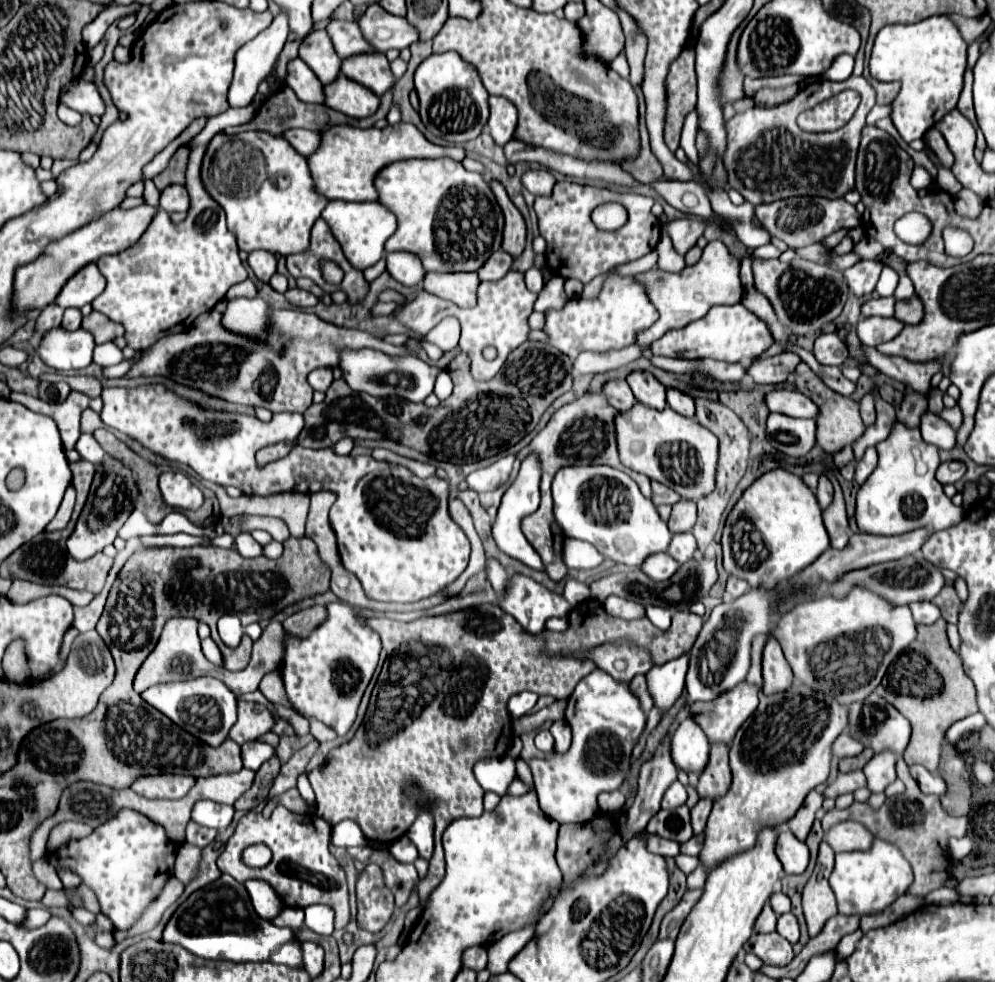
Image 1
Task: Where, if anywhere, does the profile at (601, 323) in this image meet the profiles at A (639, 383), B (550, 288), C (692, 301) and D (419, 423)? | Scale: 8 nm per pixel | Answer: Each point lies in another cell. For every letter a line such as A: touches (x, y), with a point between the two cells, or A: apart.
A: apart
B: touches (558, 309)
C: touches (651, 304)
D: touches (560, 351)

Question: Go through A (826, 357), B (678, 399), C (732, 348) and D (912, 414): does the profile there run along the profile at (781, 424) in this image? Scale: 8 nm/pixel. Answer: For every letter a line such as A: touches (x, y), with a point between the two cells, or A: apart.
A: apart
B: apart
C: apart
D: apart

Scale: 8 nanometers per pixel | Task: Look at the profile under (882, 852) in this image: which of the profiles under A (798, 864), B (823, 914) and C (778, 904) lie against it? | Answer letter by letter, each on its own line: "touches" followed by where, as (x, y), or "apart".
A: apart
B: touches (831, 887)
C: apart

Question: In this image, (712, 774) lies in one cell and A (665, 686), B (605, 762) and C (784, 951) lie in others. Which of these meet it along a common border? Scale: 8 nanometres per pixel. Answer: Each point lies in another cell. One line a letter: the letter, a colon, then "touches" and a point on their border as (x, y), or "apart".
A: apart
B: apart
C: apart

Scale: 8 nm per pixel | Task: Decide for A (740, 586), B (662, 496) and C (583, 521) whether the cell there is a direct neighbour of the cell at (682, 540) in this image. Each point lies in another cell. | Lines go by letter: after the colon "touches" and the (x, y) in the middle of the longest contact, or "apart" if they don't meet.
A: apart
B: apart
C: touches (669, 542)

